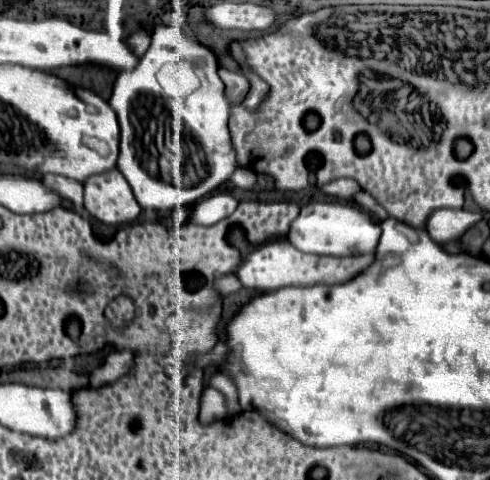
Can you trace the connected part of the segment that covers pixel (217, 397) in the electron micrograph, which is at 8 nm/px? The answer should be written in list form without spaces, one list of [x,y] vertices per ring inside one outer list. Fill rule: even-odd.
[[[207,387],[203,389],[203,395],[201,395],[201,413],[199,413],[199,419],[203,423],[213,423],[217,419],[223,419],[227,417],[229,409],[227,409],[227,399],[221,391],[213,389],[213,387]]]

